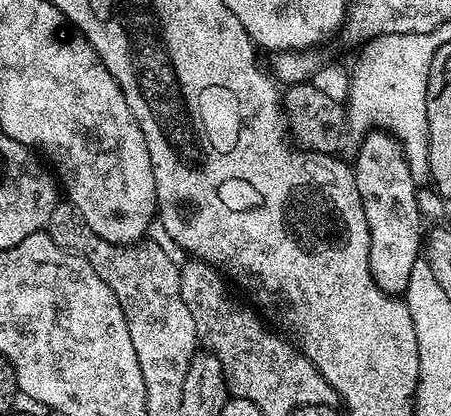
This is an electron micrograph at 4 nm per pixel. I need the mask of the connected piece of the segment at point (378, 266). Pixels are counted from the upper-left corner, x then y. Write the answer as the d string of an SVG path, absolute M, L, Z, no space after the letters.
M375 129L361 136L358 156L352 162L356 189L360 189L360 201L364 205L364 217L370 230L370 272L384 293L395 297L401 296L408 285L408 277L412 277L412 265L420 258L424 247L424 231L421 231L424 216L418 206L419 188L412 181L410 166L402 146L388 131Z

